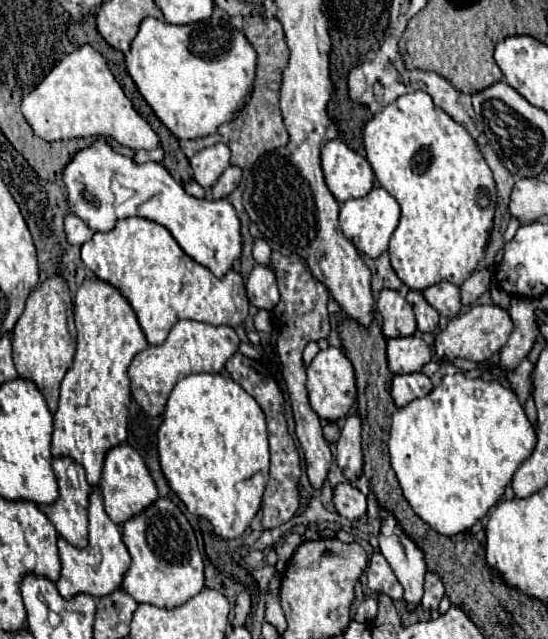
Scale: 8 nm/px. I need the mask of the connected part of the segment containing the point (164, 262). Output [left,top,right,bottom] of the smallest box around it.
[82,217,248,345]

